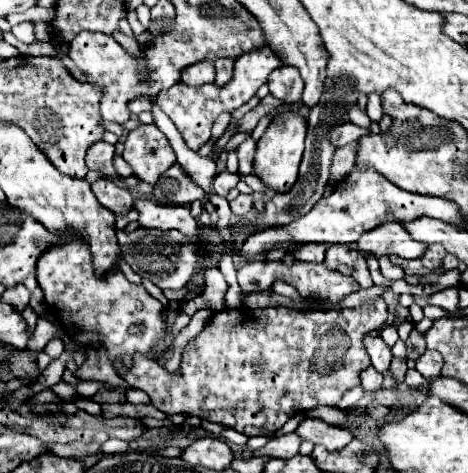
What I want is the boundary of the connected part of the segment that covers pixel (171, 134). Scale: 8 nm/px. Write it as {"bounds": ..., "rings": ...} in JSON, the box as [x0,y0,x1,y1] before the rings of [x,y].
{"bounds":[153,104,217,192],"rings":[[[153,104],[153,118],[155,118],[155,124],[163,130],[163,134],[169,138],[175,154],[177,154],[177,162],[185,168],[185,172],[205,190],[205,192],[211,192],[211,180],[215,178],[217,174],[217,164],[211,156],[201,156],[199,152],[193,152],[187,148],[187,144],[181,140],[179,136],[179,130],[175,128],[175,124],[161,114],[161,110],[157,108],[157,104]]]}

